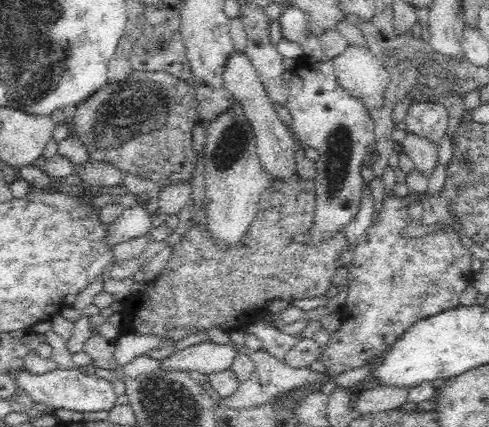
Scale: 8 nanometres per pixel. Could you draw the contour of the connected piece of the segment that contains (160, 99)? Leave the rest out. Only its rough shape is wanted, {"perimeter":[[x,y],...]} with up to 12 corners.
{"perimeter":[[134,71],[69,112],[92,162],[192,181],[194,86]]}

